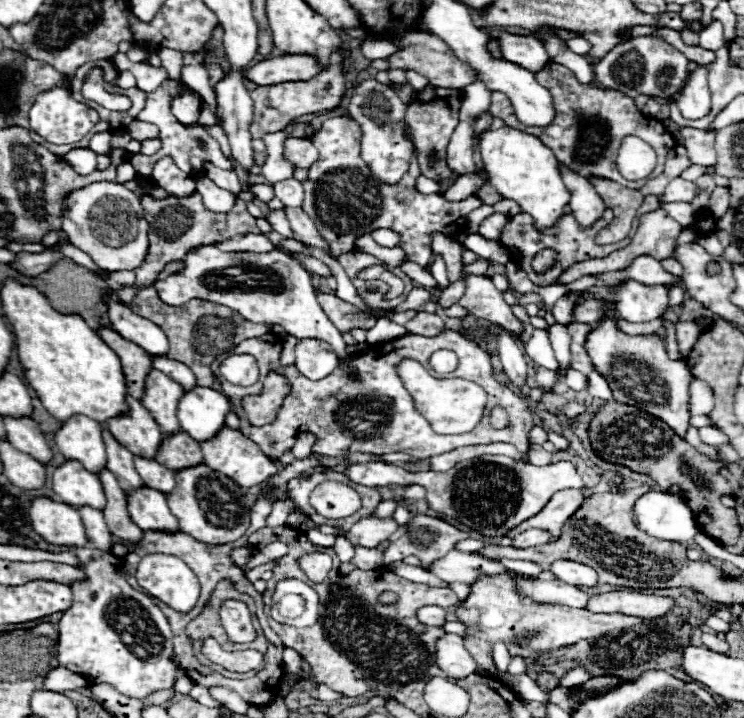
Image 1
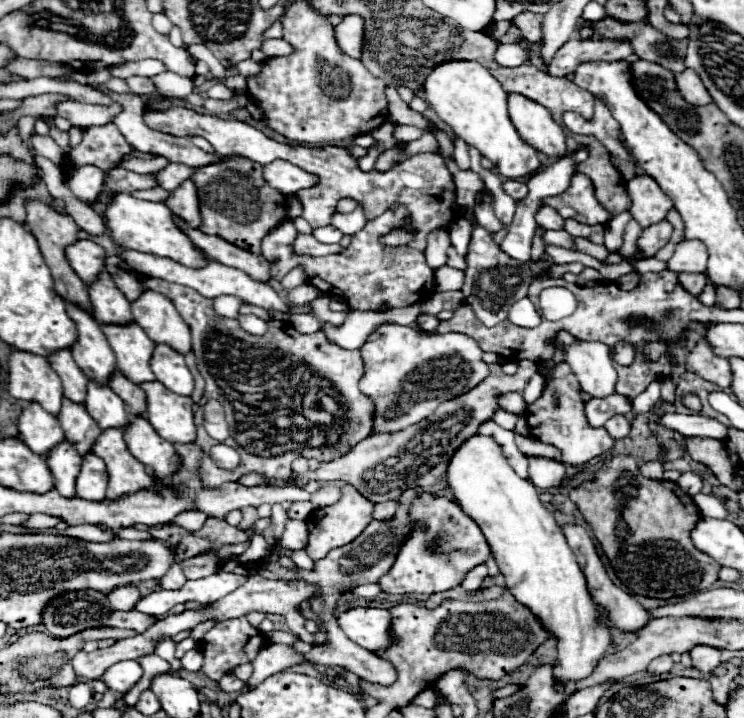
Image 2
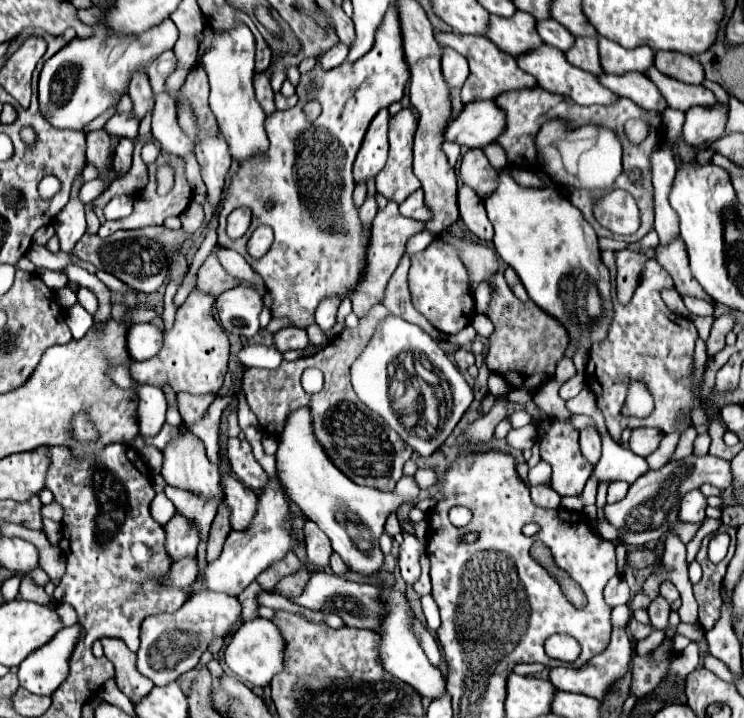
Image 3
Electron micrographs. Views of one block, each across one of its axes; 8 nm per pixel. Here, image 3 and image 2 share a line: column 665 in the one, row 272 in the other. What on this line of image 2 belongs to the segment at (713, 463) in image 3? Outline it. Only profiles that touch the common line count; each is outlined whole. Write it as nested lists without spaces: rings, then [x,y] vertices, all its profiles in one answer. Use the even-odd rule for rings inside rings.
[[[478,224],[472,228],[472,242],[466,254],[466,280],[464,280],[464,300],[472,304],[476,310],[476,316],[486,326],[496,326],[508,318],[508,310],[514,302],[526,298],[528,286],[532,282],[532,264],[530,262],[516,262],[514,258],[508,258],[500,250],[500,246],[492,240],[490,234]]]

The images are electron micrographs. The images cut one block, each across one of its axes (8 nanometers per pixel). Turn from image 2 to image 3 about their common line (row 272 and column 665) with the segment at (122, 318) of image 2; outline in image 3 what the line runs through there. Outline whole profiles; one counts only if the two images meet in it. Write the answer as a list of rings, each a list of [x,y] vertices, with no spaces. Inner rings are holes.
[[[628,72],[624,76],[602,74],[600,82],[614,94],[622,98],[630,98],[634,104],[638,104],[644,110],[664,112],[668,108],[664,96],[660,96],[660,90],[656,90],[656,84],[652,84],[652,80],[648,80],[646,74],[638,74],[638,72]]]

